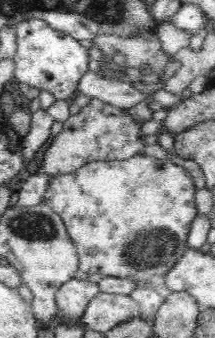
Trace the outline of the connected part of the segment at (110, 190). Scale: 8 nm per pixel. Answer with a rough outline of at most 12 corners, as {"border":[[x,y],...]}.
{"border":[[140,154],[49,177],[80,272],[149,286],[198,213],[190,173]]}

